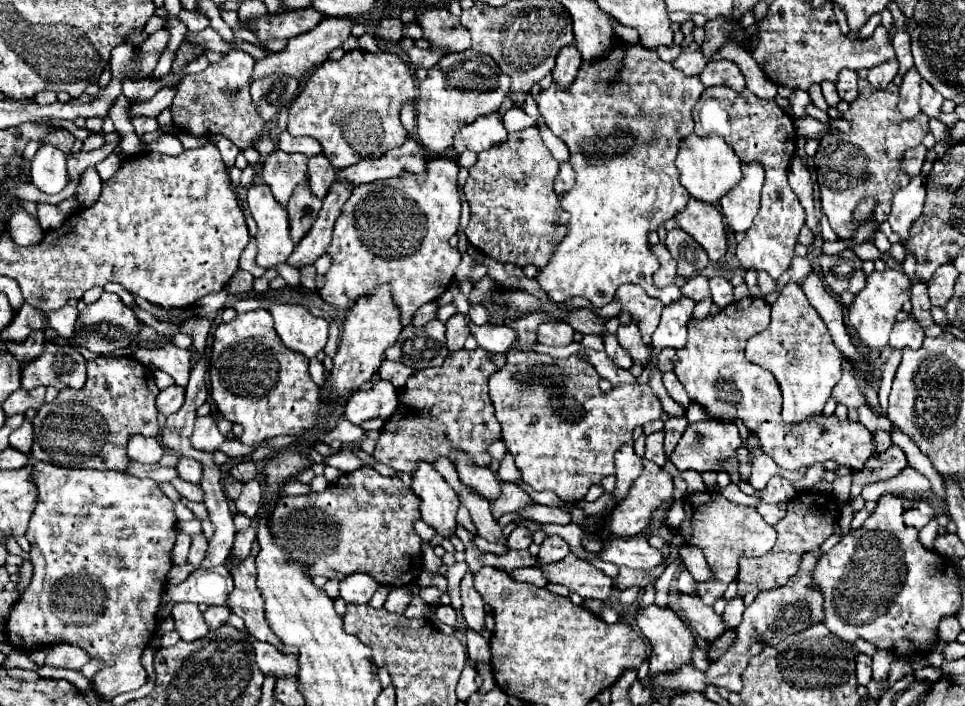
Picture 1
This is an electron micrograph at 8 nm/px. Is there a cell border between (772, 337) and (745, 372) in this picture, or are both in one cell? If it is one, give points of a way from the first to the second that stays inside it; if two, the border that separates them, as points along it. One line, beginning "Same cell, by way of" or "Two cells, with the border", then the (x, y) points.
Two cells, with the border (771, 306), (771, 323), (769, 327), (748, 339), (745, 356), (749, 362), (754, 362), (774, 375), (783, 395), (783, 412)

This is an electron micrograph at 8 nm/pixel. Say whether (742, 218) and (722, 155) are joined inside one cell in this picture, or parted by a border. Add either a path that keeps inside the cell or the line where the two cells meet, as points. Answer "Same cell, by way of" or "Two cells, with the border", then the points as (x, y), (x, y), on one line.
Two cells, with the border (718, 206), (720, 199), (727, 195), (727, 192), (732, 190), (732, 187), (739, 184), (742, 178), (741, 162)

